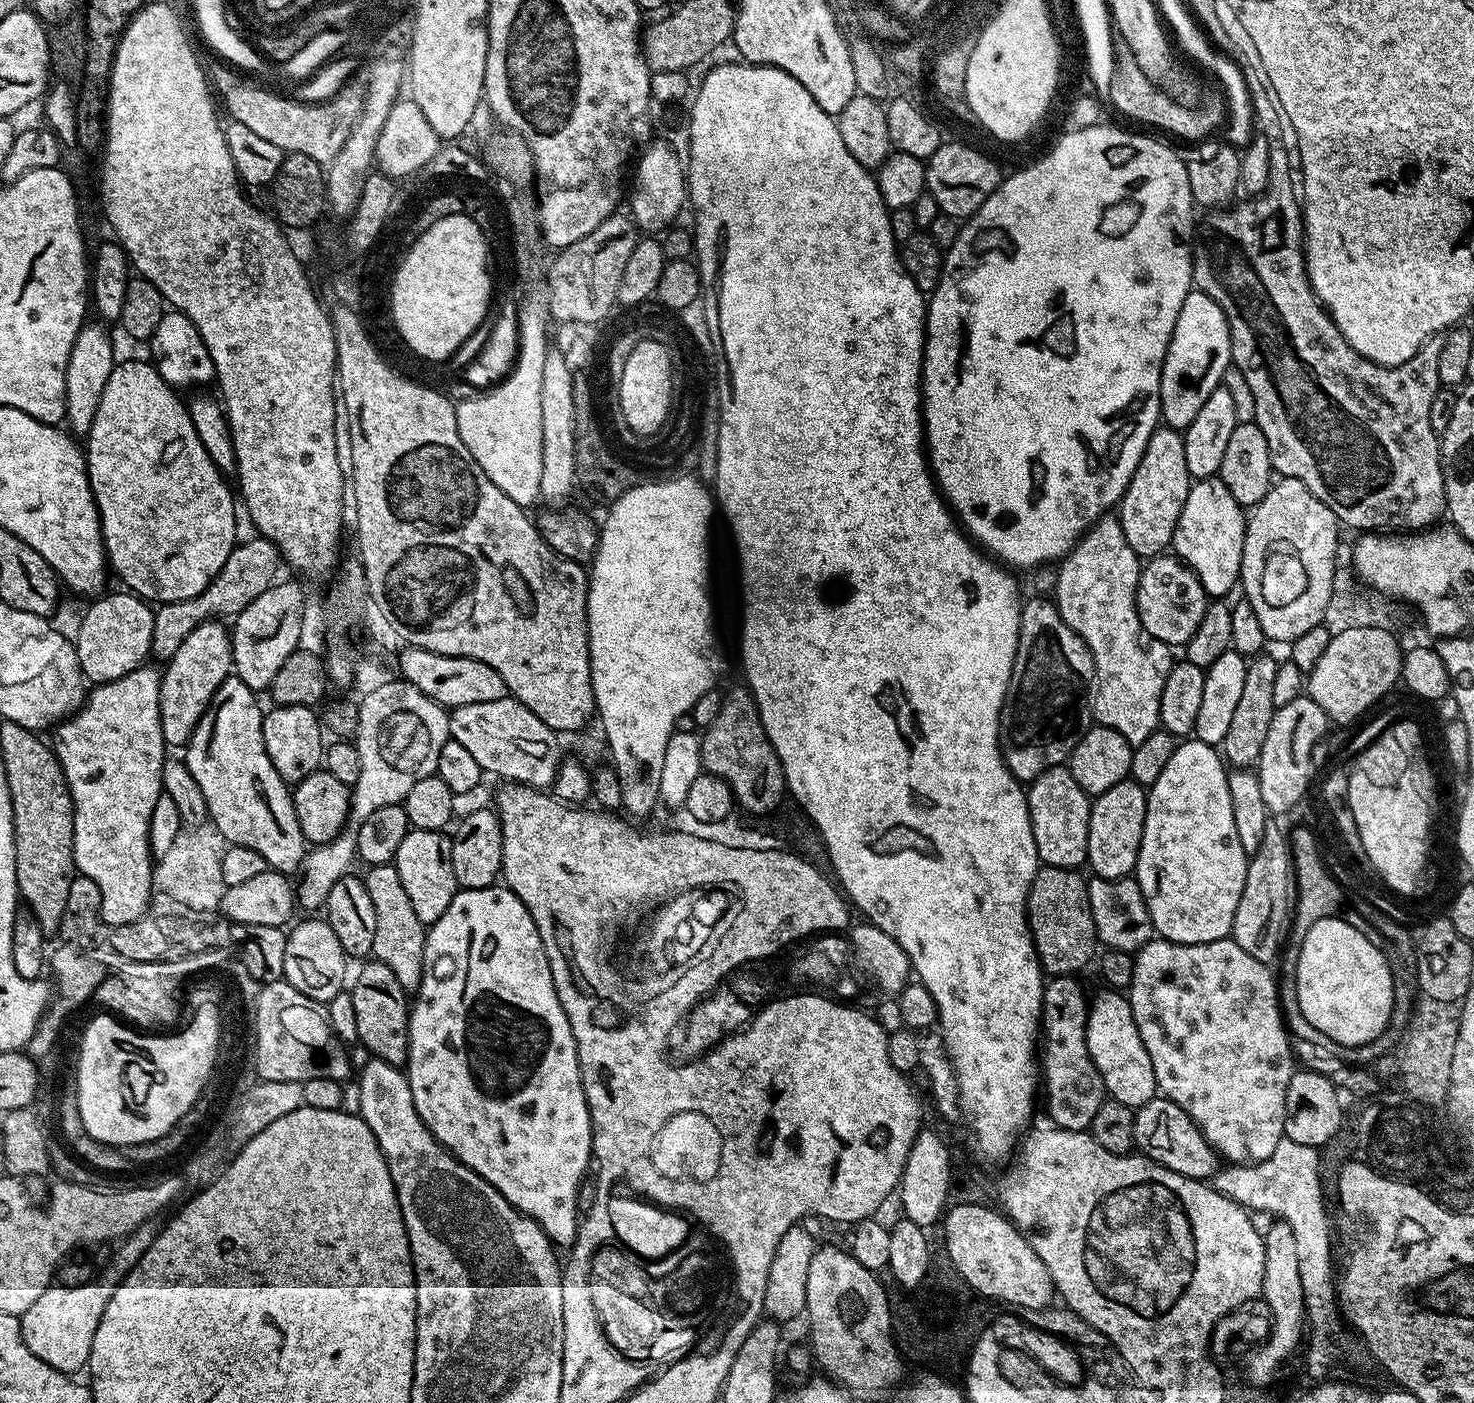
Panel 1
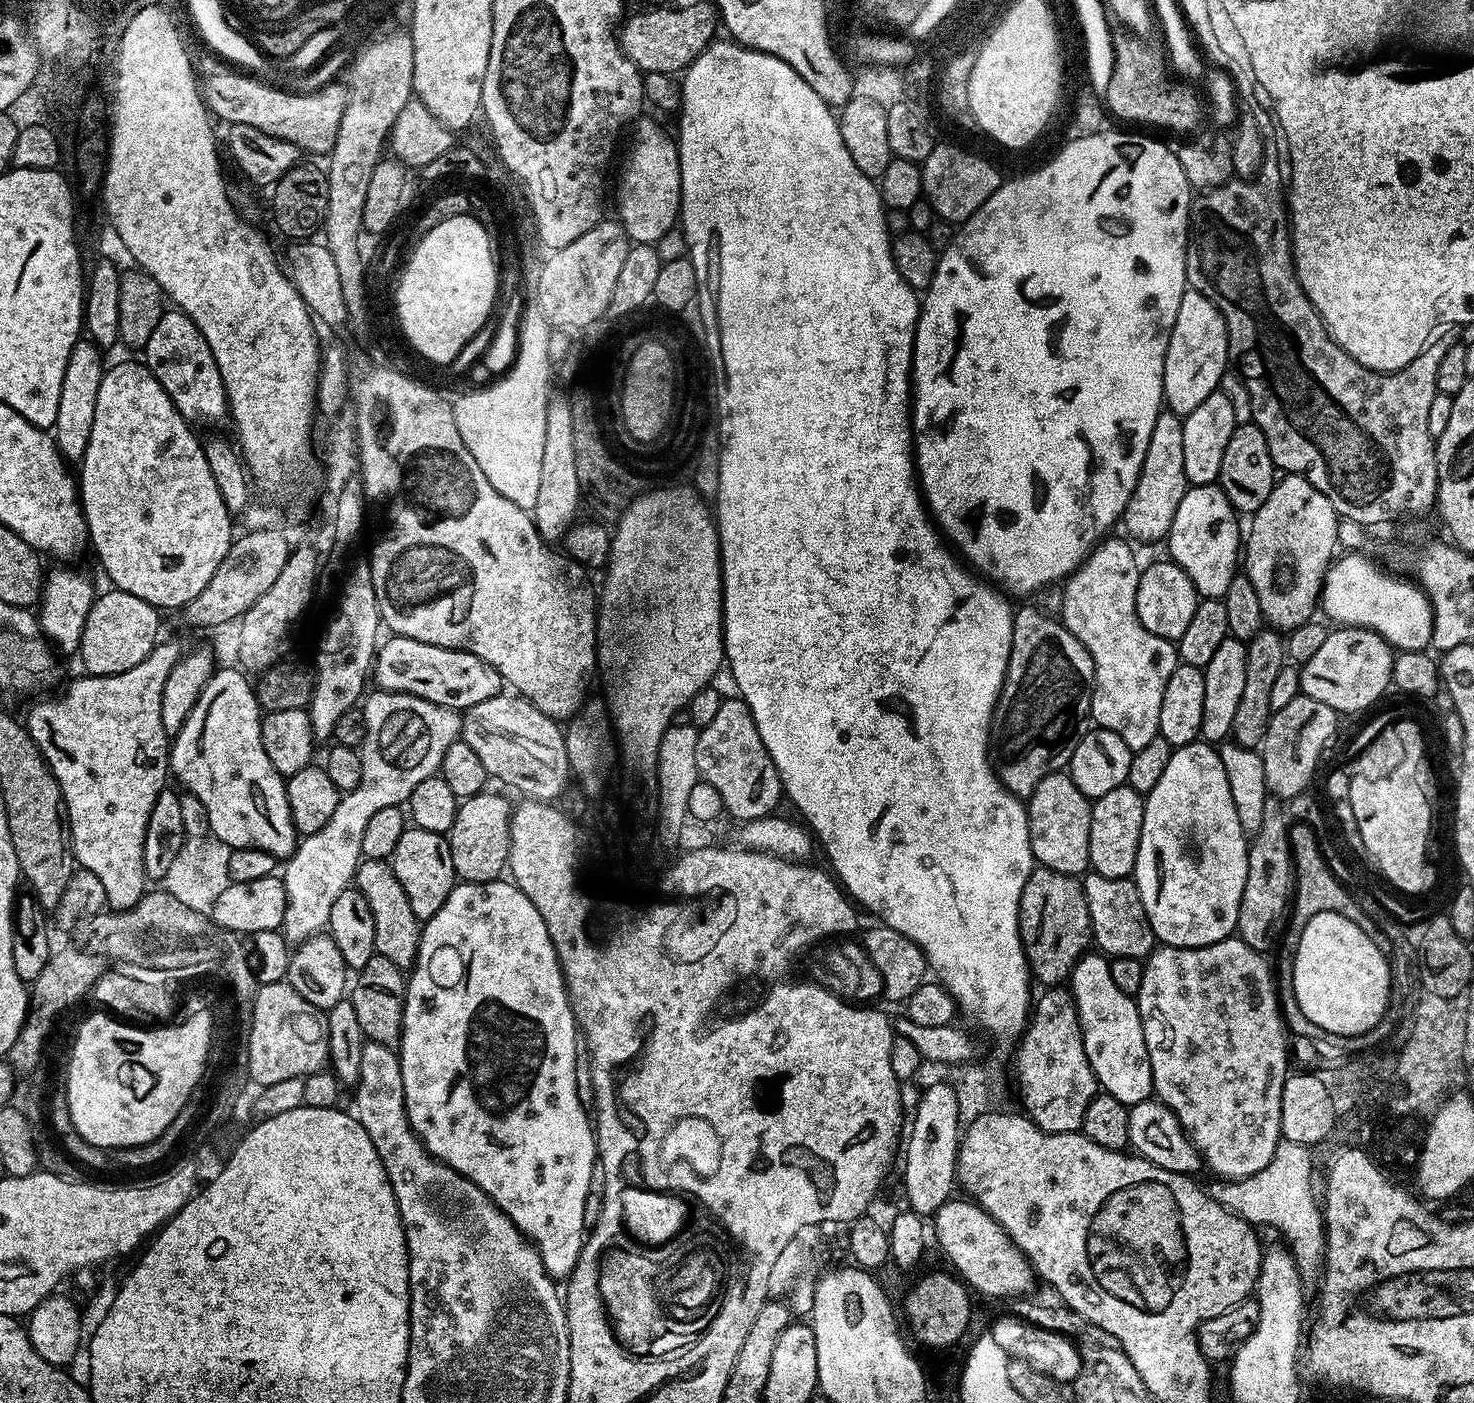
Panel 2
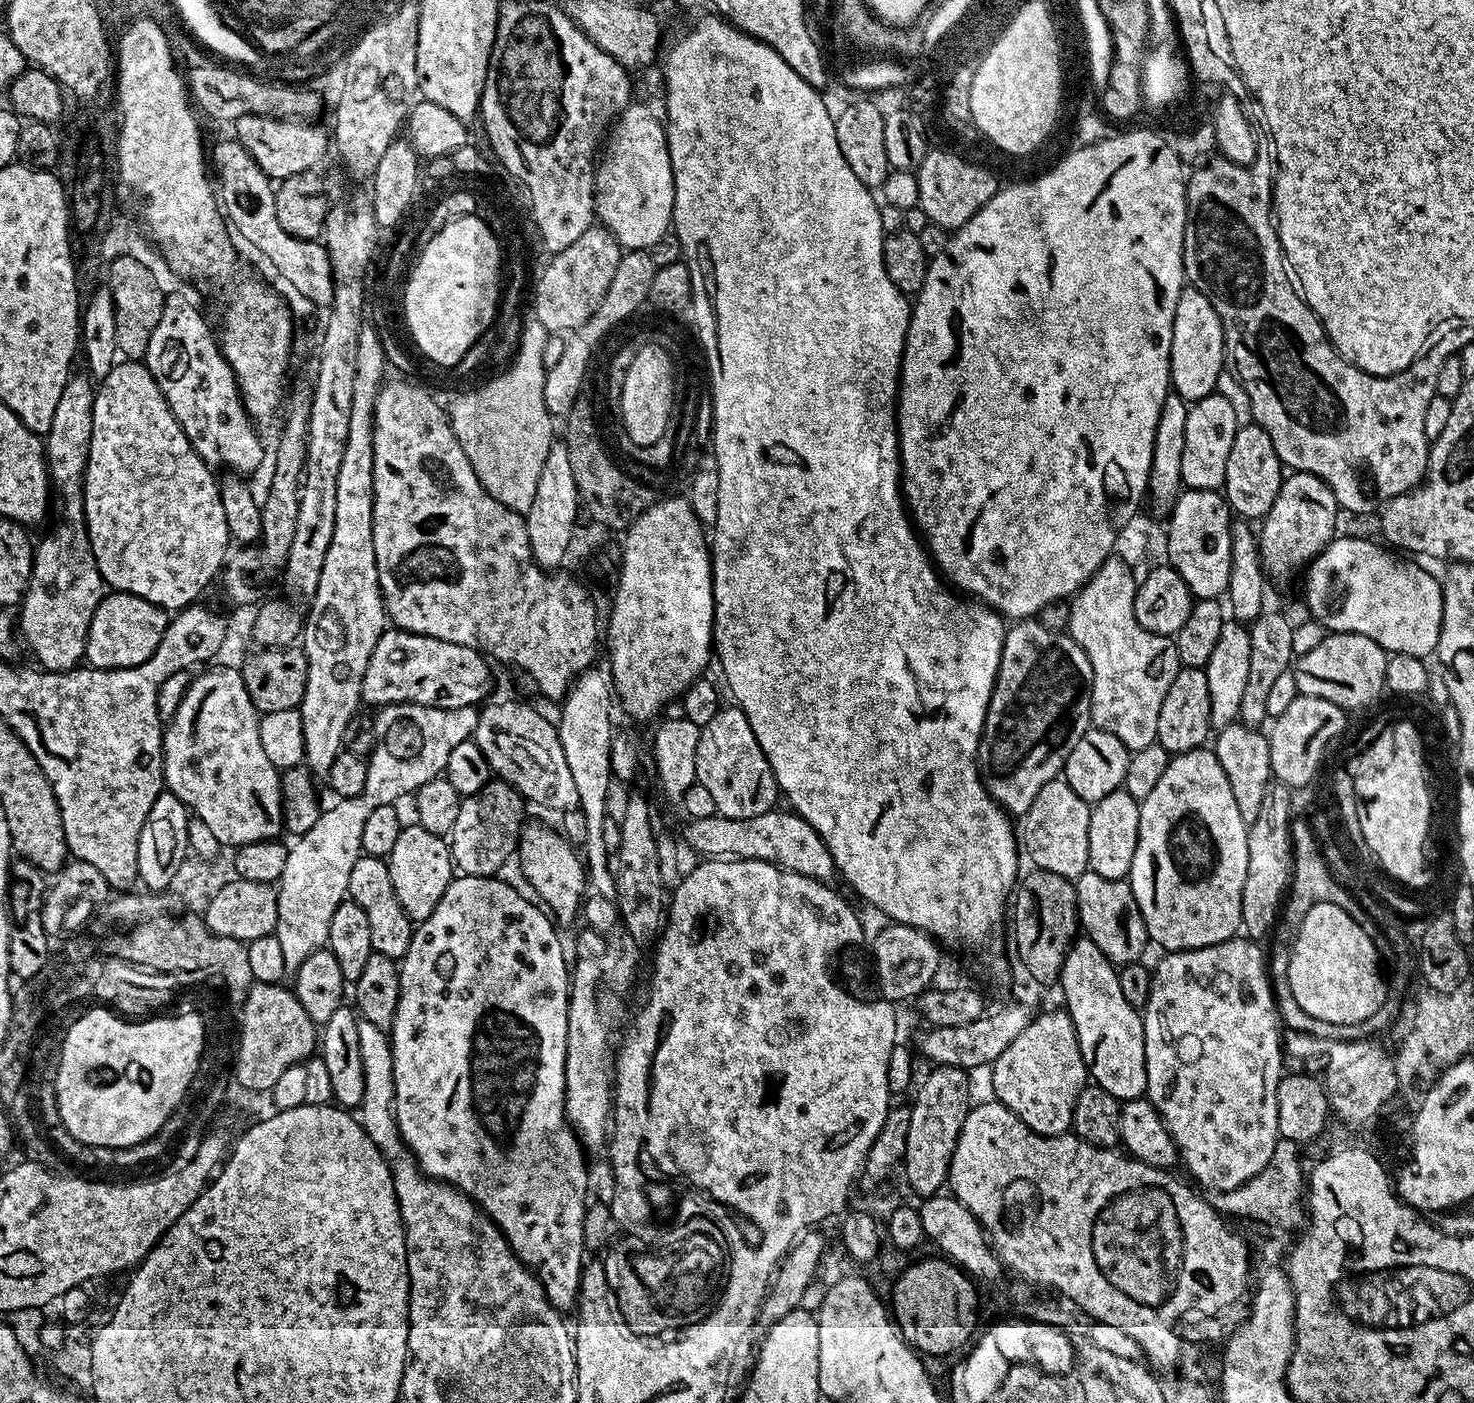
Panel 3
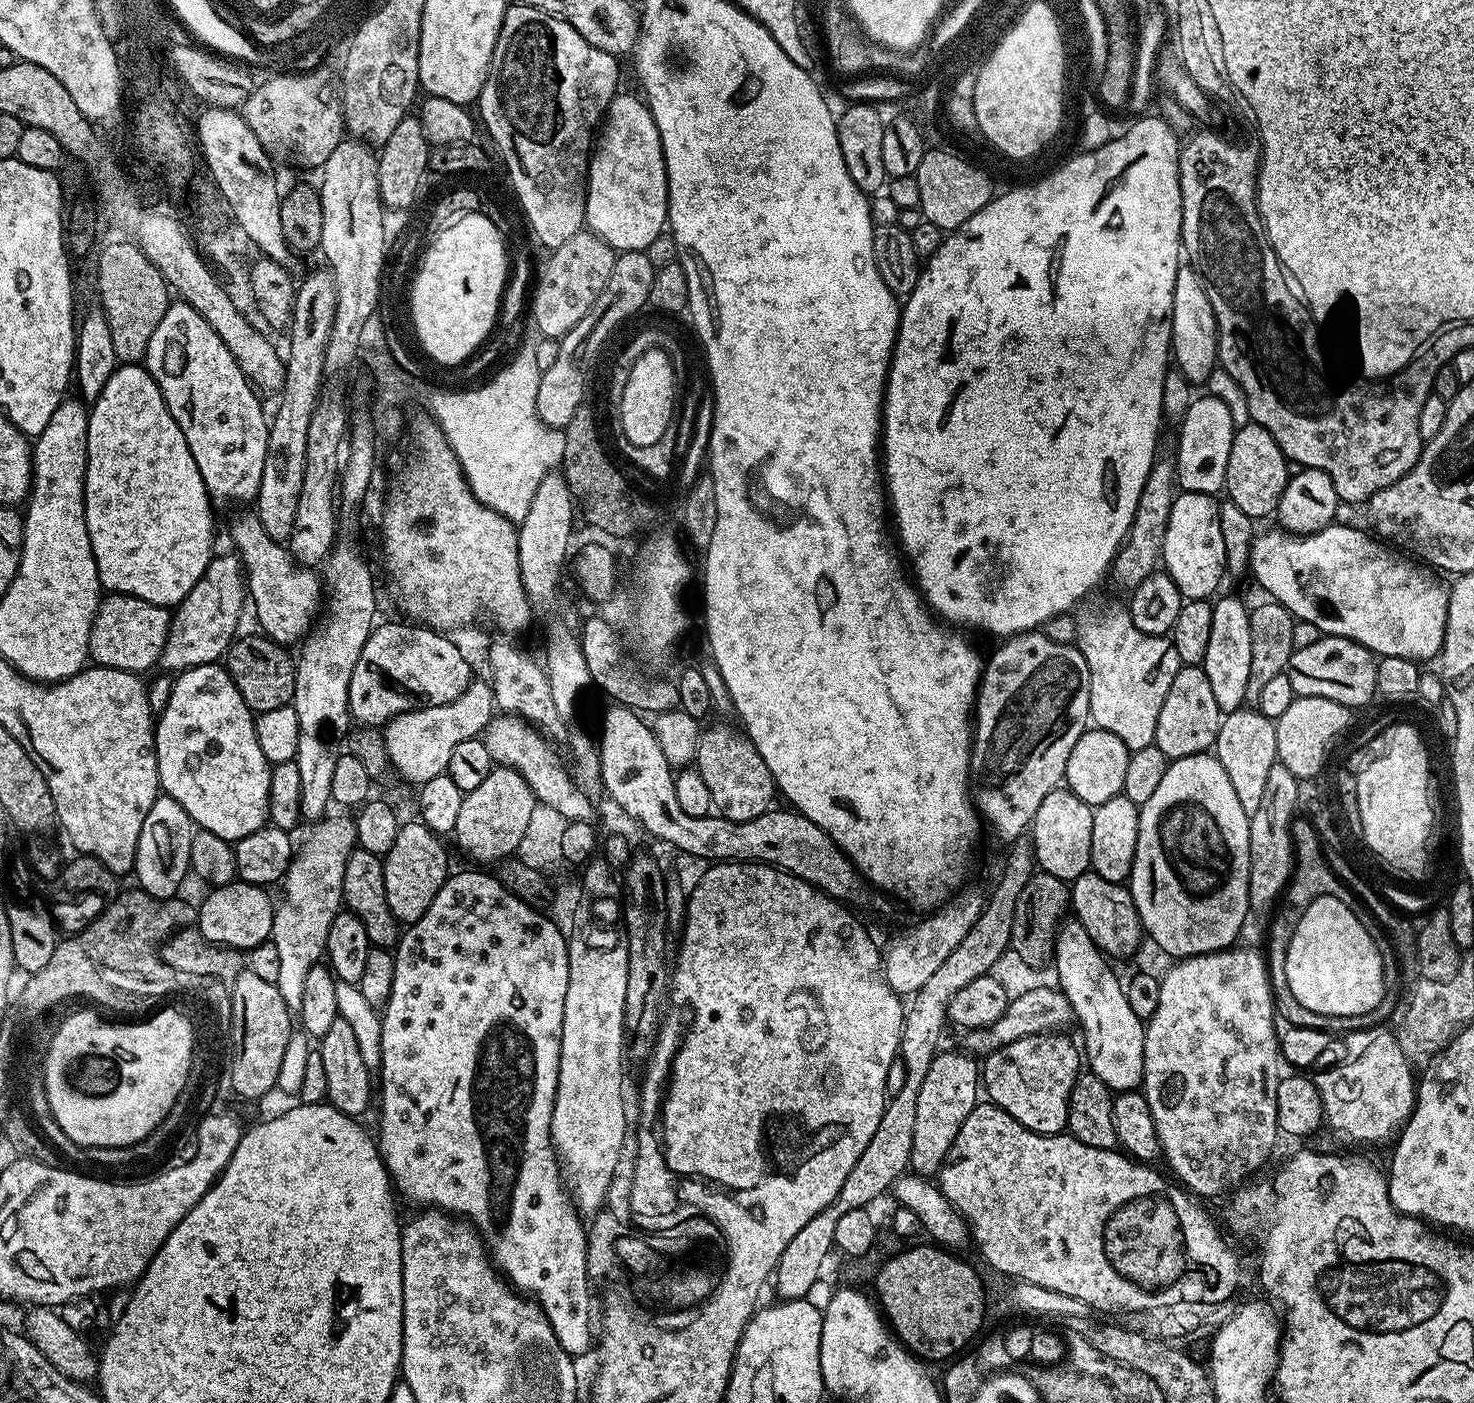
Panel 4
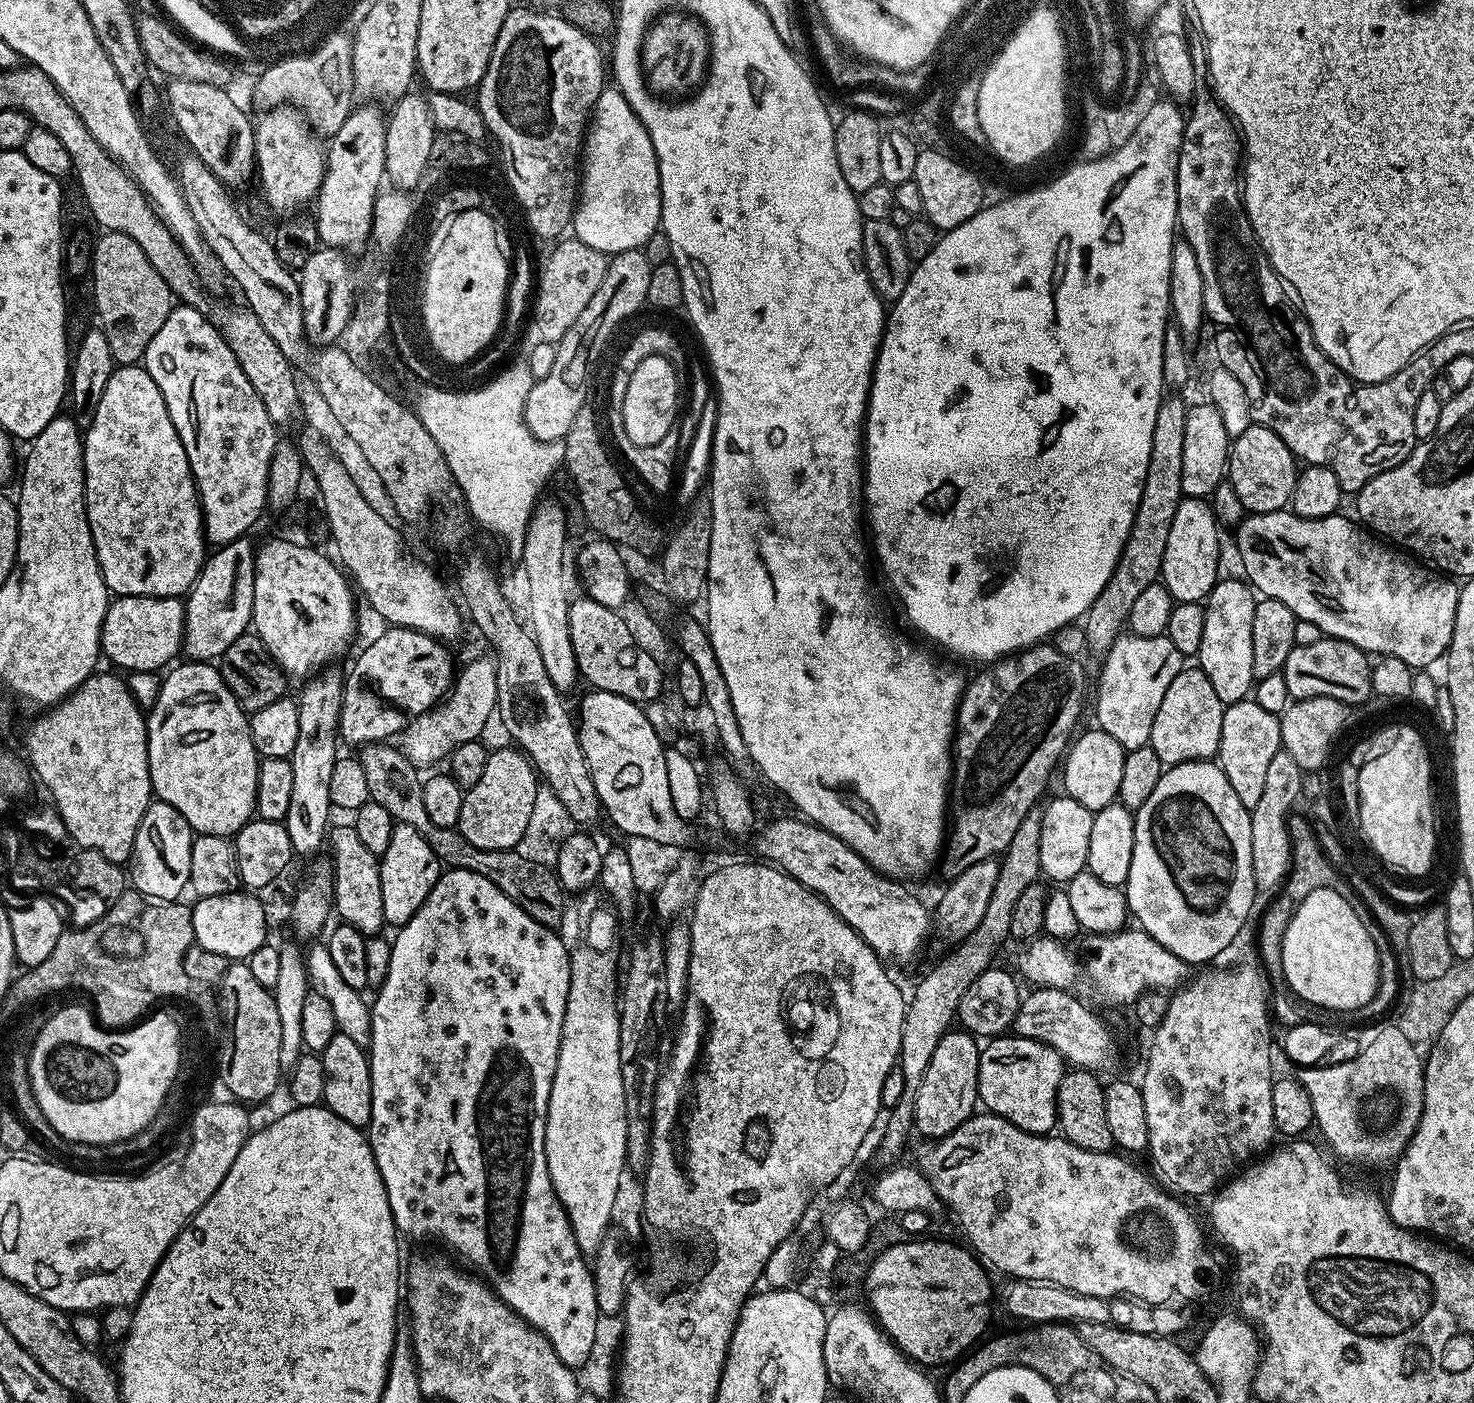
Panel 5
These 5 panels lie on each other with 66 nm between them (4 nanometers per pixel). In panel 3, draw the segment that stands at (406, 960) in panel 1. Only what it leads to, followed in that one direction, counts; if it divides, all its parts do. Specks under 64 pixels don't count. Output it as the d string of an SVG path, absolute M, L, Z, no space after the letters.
M360 855L351 869L347 895L355 904L362 906L362 910L366 910L366 918L370 922L372 950L378 954L386 954L386 958L399 962L406 954L406 950L410 950L414 922L402 910L402 904L394 894L387 859Z

